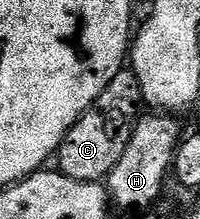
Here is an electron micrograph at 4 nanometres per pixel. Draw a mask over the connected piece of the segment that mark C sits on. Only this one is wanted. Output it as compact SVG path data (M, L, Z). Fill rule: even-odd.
M133 69L119 70L108 88L100 92L98 99L82 113L80 120L76 120L76 124L64 136L56 155L56 166L61 174L77 182L101 183L108 178L120 156L124 156L124 148L128 148L128 140L140 117L138 106L142 105L140 80Z

